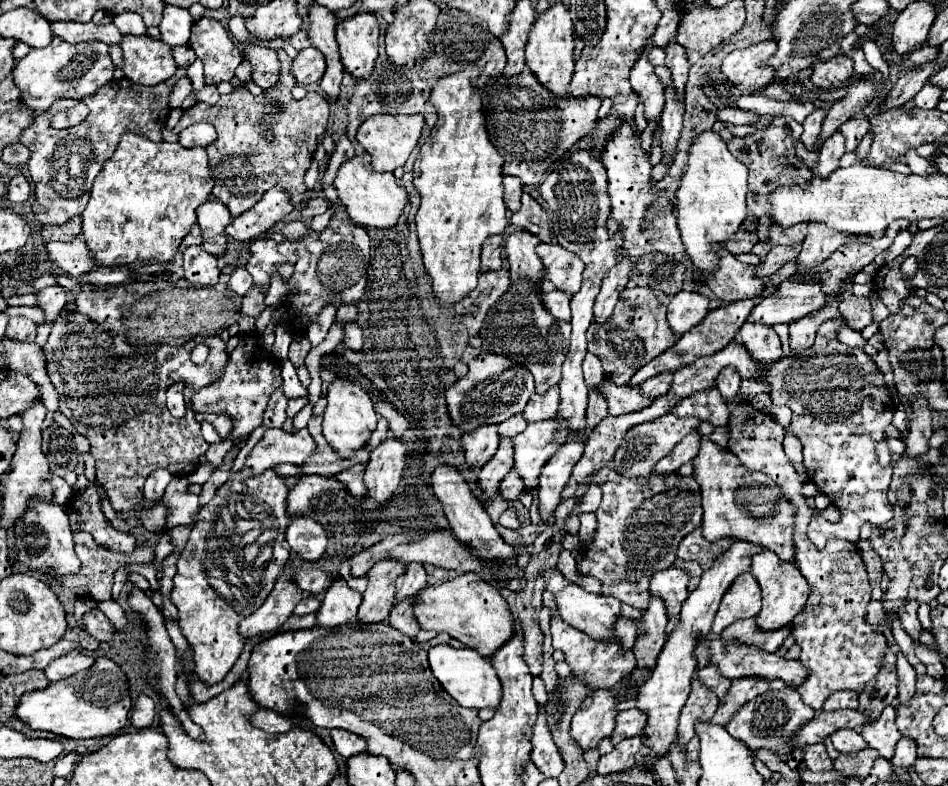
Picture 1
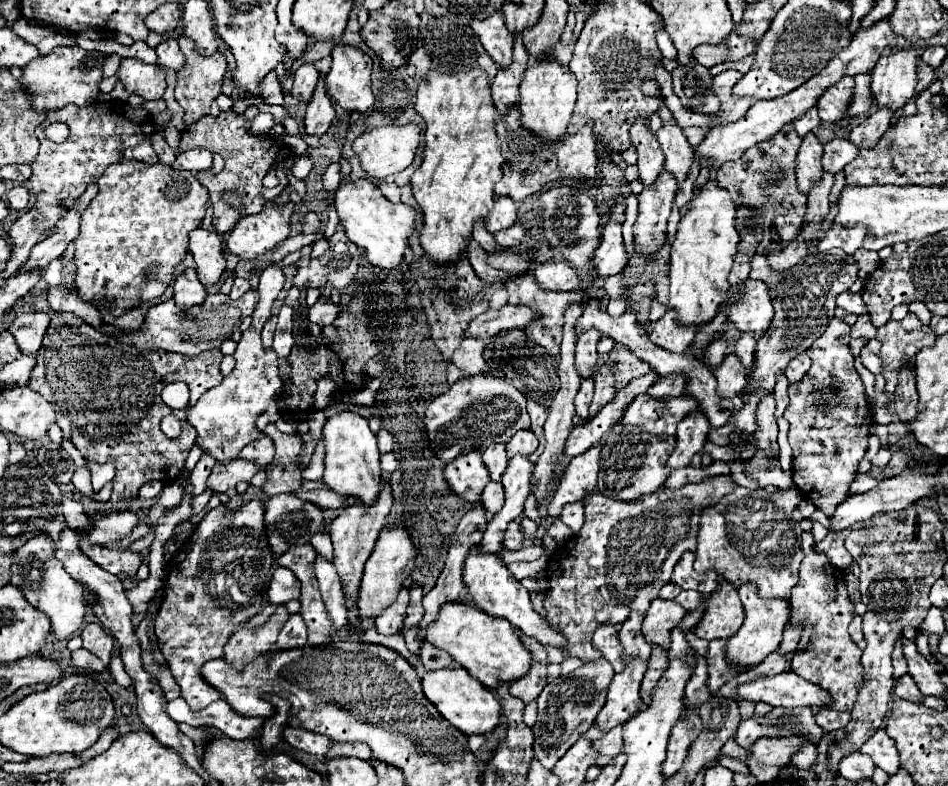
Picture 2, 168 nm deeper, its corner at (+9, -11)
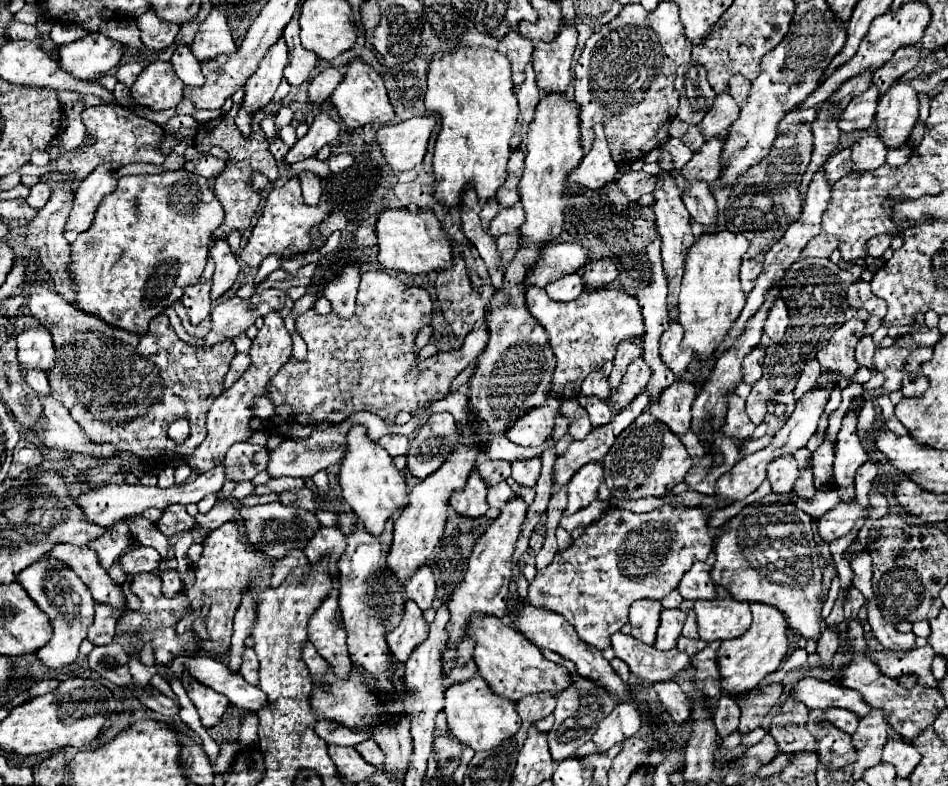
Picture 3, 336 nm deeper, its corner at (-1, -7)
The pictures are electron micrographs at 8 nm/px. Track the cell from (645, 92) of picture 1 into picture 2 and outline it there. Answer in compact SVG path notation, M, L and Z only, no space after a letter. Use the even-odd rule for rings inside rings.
M638 123L632 135L632 145L638 151L638 169L640 169L640 181L644 187L654 187L656 179L664 171L664 159L662 159L662 149L658 147L656 137L652 137L652 131L648 125Z

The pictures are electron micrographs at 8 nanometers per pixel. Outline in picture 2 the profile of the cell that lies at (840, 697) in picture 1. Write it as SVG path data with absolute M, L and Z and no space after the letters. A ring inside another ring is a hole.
M824 707L824 709L820 709L820 711L816 713L816 723L818 723L826 733L828 733L828 731L838 731L838 729L846 727L848 721L850 721L850 713L846 713L846 711L834 711L834 709Z

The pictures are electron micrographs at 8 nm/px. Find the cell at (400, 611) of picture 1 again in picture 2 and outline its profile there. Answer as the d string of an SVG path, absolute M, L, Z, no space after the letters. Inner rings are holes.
M410 583L408 589L410 589L410 605L408 605L408 617L406 617L404 631L408 631L410 627L418 625L422 615L424 615L424 609L422 609L422 595L424 595L422 587L416 585L416 583Z

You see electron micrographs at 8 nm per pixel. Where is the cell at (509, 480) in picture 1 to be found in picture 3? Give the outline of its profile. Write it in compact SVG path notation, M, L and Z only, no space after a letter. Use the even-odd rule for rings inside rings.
M506 481L488 487L488 505L490 507L502 507L510 497L512 497L512 489Z

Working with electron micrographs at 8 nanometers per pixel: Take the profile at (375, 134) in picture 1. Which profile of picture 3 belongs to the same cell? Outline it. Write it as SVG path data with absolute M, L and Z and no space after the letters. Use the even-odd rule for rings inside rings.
M434 115L412 117L398 125L384 125L376 131L376 143L386 163L394 171L416 169L422 163L430 133L436 125Z

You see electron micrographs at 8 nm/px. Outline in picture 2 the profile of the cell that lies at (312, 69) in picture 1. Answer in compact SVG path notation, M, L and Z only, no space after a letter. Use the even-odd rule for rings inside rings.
M304 63L294 73L294 89L292 89L292 95L298 101L310 101L314 89L316 89L318 79L320 79L320 73L316 71L316 67L310 65L310 63Z

